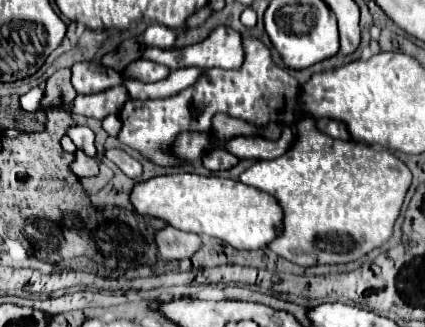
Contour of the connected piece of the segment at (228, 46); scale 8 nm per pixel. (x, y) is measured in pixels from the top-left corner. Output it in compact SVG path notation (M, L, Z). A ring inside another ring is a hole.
M217 27L205 41L189 47L175 47L169 51L147 47L143 57L169 67L171 71L181 67L239 69L245 61L241 33L231 27Z

